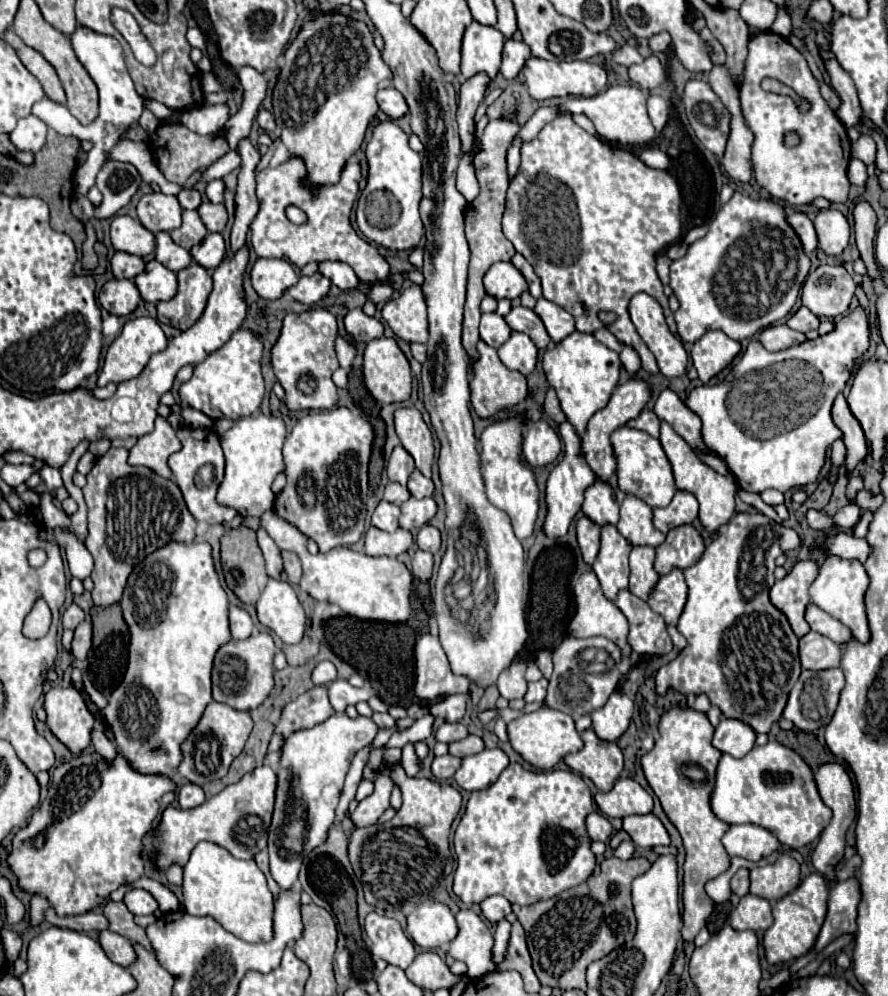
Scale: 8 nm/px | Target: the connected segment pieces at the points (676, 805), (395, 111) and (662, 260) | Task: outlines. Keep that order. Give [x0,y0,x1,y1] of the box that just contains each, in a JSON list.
[[641,708,729,942],[377,88,407,118],[657,254,671,284]]

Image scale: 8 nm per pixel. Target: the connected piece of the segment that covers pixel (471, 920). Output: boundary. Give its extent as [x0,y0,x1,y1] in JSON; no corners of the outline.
[449,910,493,980]

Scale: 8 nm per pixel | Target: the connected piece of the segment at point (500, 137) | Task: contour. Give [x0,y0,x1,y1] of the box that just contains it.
[463,118,521,358]

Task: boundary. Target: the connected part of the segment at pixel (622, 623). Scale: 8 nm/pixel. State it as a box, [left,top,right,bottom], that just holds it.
[569,572,631,658]

